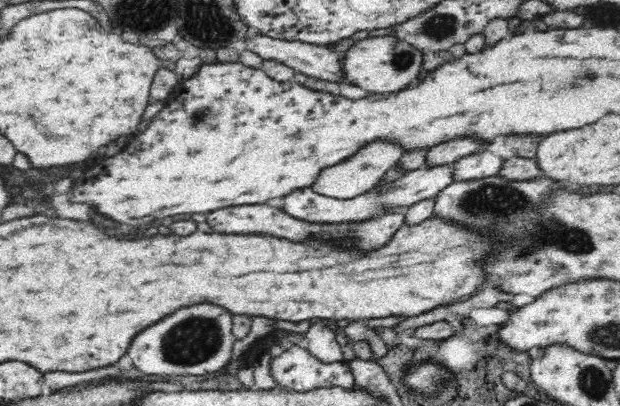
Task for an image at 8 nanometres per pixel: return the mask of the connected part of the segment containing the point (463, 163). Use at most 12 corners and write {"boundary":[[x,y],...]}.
{"boundary":[[490,150],[455,161],[453,181],[496,176],[504,159]]}

